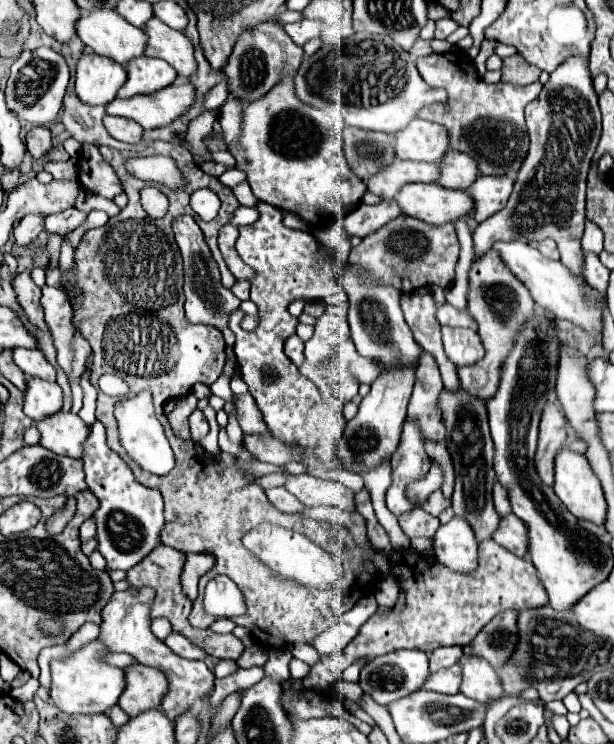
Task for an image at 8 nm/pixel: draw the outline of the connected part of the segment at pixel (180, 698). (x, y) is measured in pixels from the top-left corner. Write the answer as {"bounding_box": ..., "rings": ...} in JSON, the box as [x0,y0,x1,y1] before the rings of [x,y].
{"bounding_box":[101,588,213,720],"rings":[[[129,588],[125,592],[115,592],[109,604],[103,608],[103,622],[101,622],[101,640],[107,644],[111,652],[125,652],[135,656],[141,664],[159,668],[167,680],[169,680],[169,692],[163,698],[163,712],[175,720],[179,714],[191,708],[195,700],[205,698],[213,690],[213,672],[205,666],[203,660],[187,660],[181,656],[175,656],[173,650],[165,646],[155,634],[151,632],[151,606],[155,600],[153,588]]]}

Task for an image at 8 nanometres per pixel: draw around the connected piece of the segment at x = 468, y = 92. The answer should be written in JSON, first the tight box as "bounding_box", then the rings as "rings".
{"bounding_box":[415,50,541,174],"rings":[[[453,50],[445,54],[431,52],[415,60],[419,74],[431,86],[445,88],[449,94],[449,104],[433,104],[419,112],[419,118],[437,122],[449,130],[451,148],[469,154],[481,174],[511,174],[519,172],[527,150],[529,134],[525,126],[525,106],[533,102],[541,92],[541,82],[527,86],[497,82],[487,84],[479,78],[471,56],[465,50]]]}

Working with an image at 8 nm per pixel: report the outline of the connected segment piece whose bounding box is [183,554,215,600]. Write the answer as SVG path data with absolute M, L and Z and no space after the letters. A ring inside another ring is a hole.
M187 554L183 588L187 590L189 598L195 600L197 596L197 582L203 574L207 574L215 566L215 558L211 554Z

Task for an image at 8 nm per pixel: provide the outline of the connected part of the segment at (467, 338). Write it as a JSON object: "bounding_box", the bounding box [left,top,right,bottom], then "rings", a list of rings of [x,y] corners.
{"bounding_box":[443,326,483,366],"rings":[[[443,326],[443,348],[455,366],[471,366],[483,358],[483,344],[471,328]]]}

